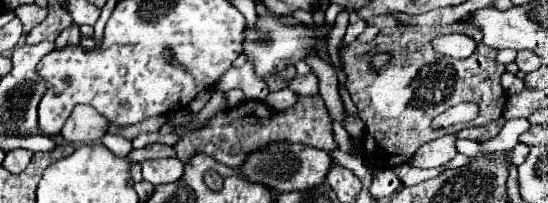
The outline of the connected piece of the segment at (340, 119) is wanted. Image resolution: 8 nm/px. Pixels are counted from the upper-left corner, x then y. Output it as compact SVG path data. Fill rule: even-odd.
M306 57L306 63L310 65L310 69L320 79L320 95L326 101L330 115L334 117L334 121L344 127L346 113L344 113L344 105L342 105L342 99L340 99L340 93L338 93L338 79L336 79L334 69L326 61L322 61L320 57Z

